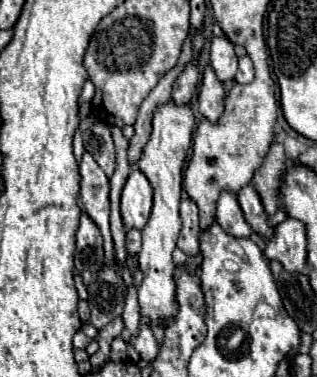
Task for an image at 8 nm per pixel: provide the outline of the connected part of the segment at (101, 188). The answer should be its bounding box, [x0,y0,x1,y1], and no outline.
[80,152,114,264]

